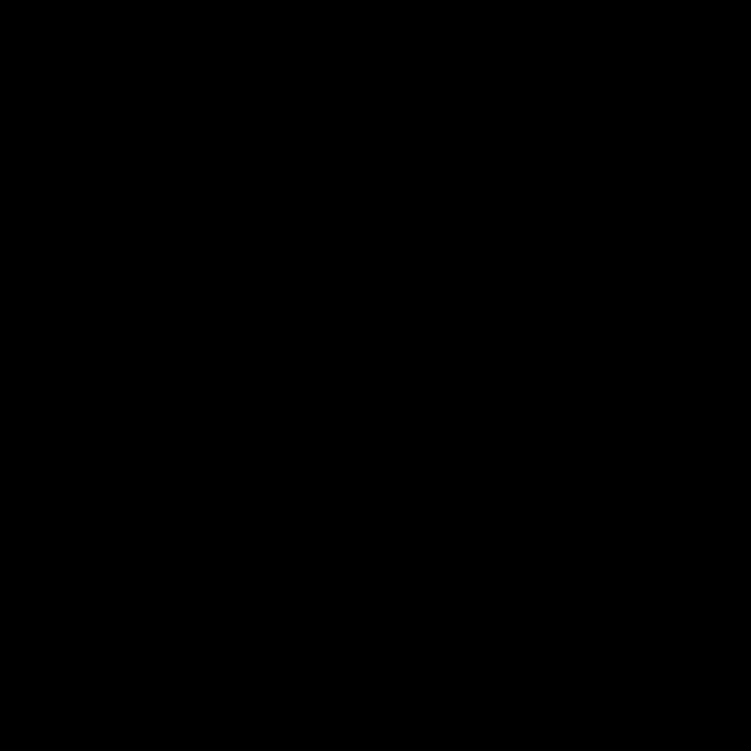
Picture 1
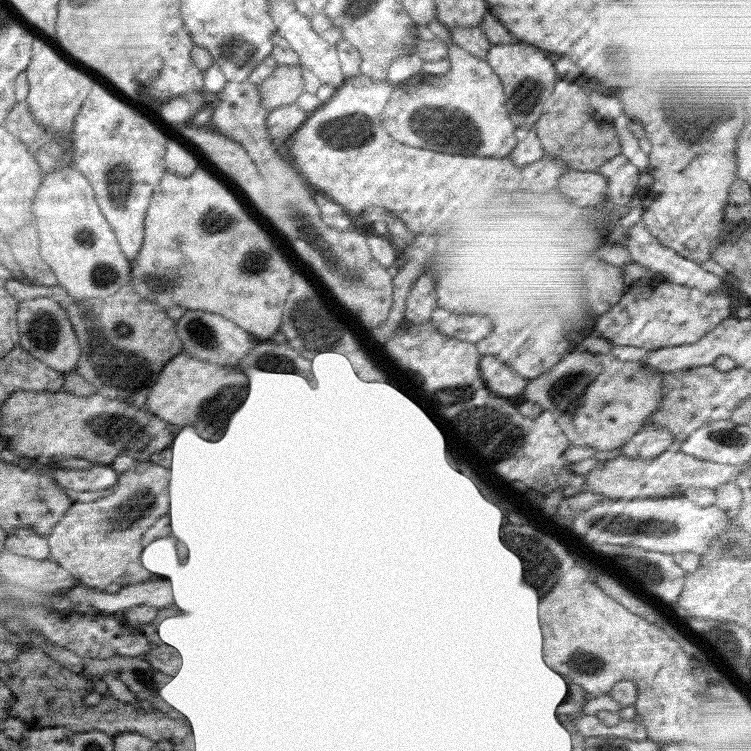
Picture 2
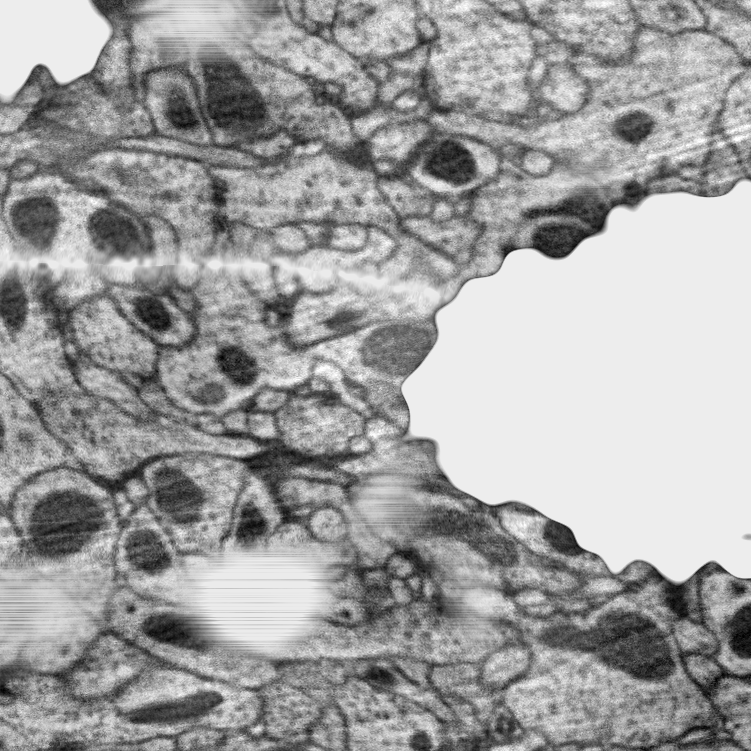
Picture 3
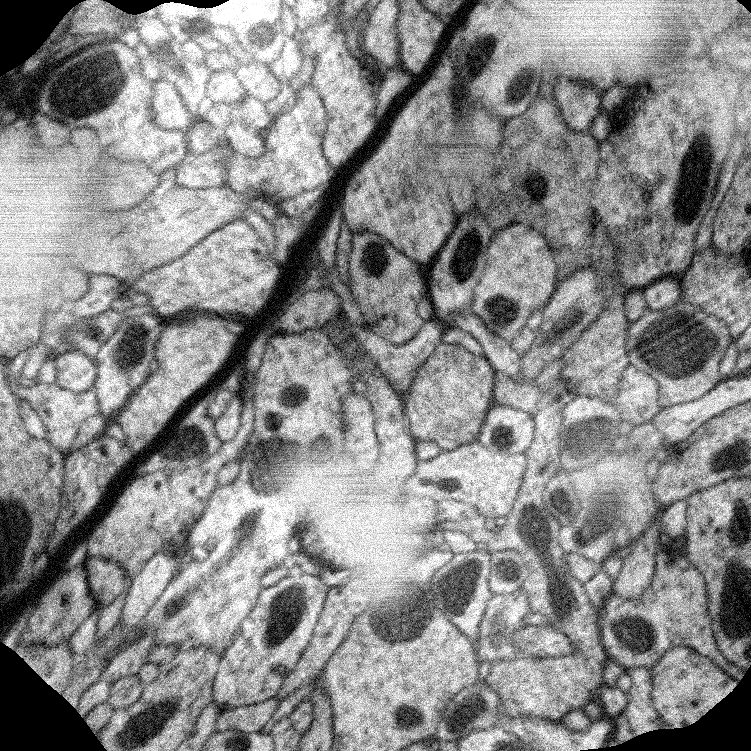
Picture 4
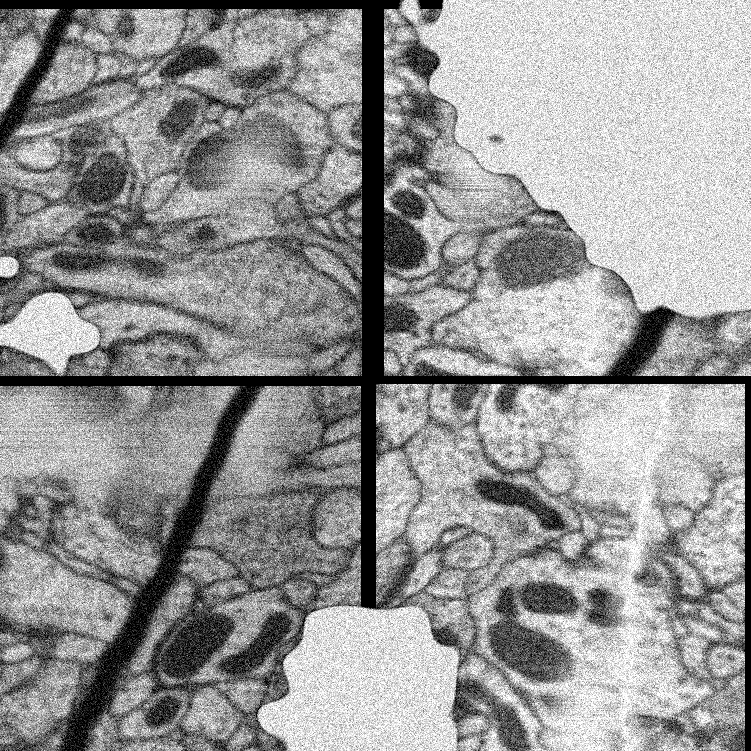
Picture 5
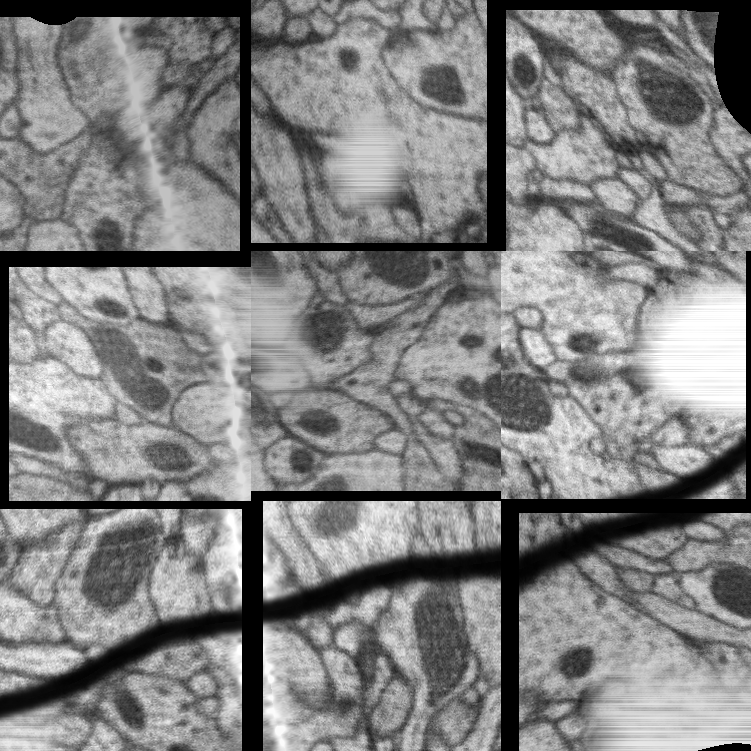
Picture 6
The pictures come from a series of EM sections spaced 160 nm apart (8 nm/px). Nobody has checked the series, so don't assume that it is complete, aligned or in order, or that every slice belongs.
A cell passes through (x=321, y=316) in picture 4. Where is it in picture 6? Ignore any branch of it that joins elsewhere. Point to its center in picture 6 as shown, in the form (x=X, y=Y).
(x=371, y=317)

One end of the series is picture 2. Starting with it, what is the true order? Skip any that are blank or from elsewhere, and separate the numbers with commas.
2, 6, 4, 5, 3

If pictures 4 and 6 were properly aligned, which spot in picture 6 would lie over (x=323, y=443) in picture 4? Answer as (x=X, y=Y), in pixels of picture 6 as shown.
(x=476, y=390)

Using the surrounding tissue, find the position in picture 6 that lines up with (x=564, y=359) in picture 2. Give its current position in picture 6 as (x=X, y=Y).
(x=590, y=352)

